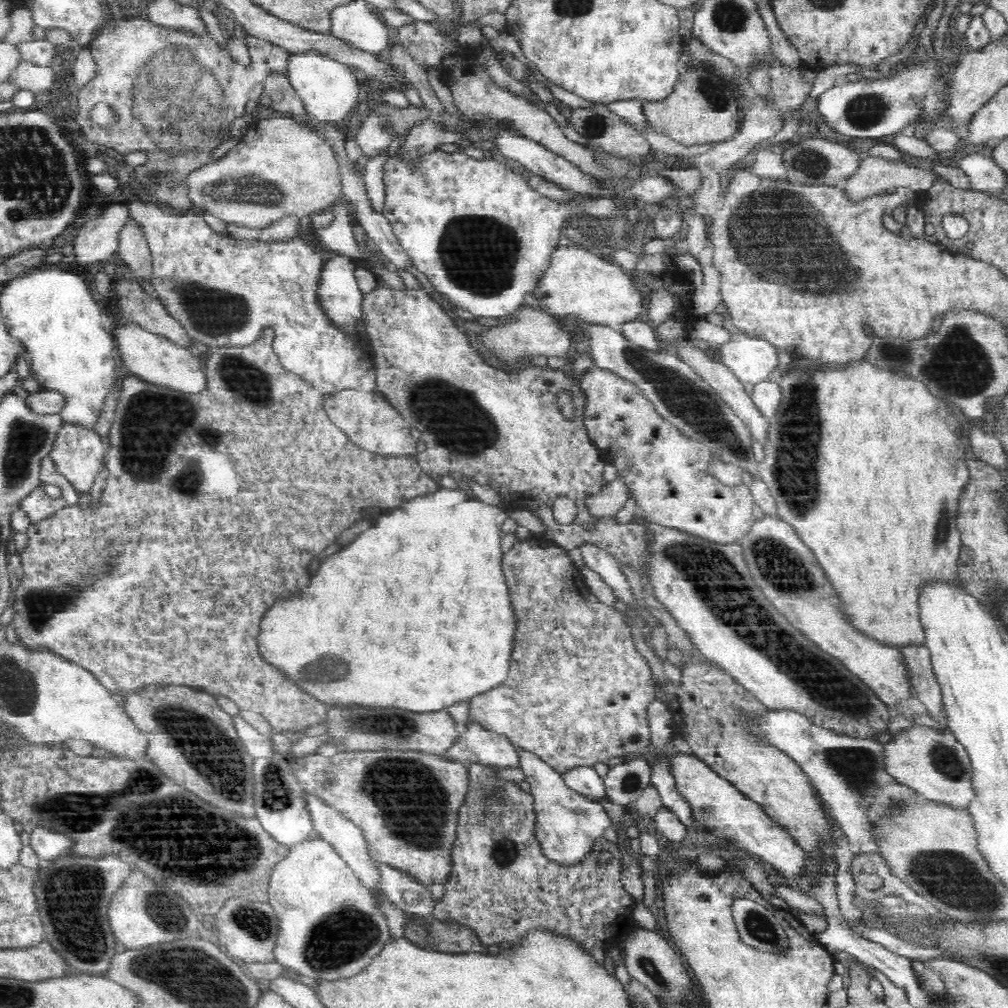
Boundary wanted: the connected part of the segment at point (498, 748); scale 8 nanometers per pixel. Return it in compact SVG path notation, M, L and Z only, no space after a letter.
M467 724L468 730L461 734L458 742L454 744L453 748L443 753L436 754L438 758L446 762L460 762L467 767L478 764L484 767L498 768L514 768L514 770L522 770L522 759L520 753L515 746L510 744L507 738L482 730L475 724Z

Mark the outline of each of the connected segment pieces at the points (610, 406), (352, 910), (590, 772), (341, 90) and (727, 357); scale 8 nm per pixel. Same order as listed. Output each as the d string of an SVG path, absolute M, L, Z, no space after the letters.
M594 366L578 387L583 394L581 415L590 445L594 446L597 454L601 455L600 459L604 464L616 468L617 478L626 486L628 497L634 502L636 511L640 512L646 520L718 544L736 543L750 530L755 519L752 513L755 500L750 489L744 483L733 487L720 482L717 478L712 478L707 473L712 456L710 448L683 434L679 426L660 415L652 399L648 398L640 385L612 370Z
M319 837L291 848L290 857L274 868L267 893L279 921L274 948L276 960L304 978L319 982L350 980L362 974L390 941L386 921L373 905L377 895L366 888L348 863L338 857Z
M579 766L562 774L567 786L594 804L608 799L603 777L593 766Z
M292 53L290 64L288 64L288 70L285 74L290 79L292 86L296 89L296 92L299 94L299 98L304 106L304 113L306 113L305 116L307 116L309 120L321 122L321 124L327 124L327 126L331 126L331 128L334 128L334 126L338 129L345 128L353 110L359 104L358 89L360 83L352 74L351 68L338 64L338 62L330 60L325 56L320 56L316 53Z
M733 332L730 340L715 349L716 356L722 365L729 369L734 377L743 385L746 382L756 385L758 382L766 381L770 378L775 369L780 365L777 359L776 348L772 345L750 335L740 332Z

